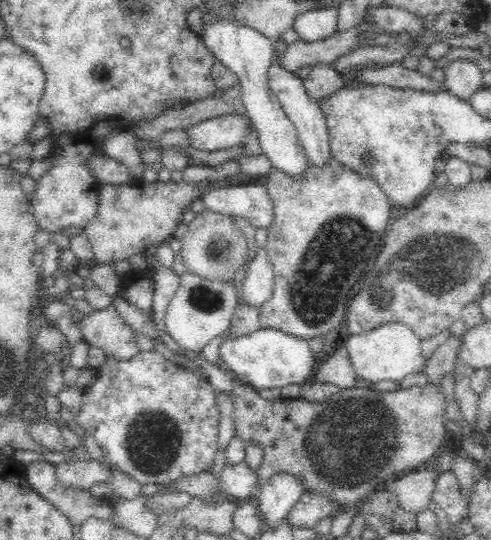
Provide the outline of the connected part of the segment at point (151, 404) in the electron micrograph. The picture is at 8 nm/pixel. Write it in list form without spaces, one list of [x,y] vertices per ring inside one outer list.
[[[142,351],[130,360],[120,362],[107,358],[107,363],[99,368],[99,381],[87,395],[83,394],[82,400],[81,409],[74,412],[75,421],[86,430],[87,434],[92,436],[92,439],[95,439],[97,446],[101,448],[103,456],[108,461],[108,466],[114,471],[130,476],[142,485],[168,485],[171,482],[177,483],[184,478],[190,478],[190,476],[196,476],[201,472],[211,470],[214,466],[214,457],[218,451],[218,423],[220,418],[218,402],[216,402],[216,390],[207,380],[203,380],[198,374],[190,370],[179,368],[158,351]]]

